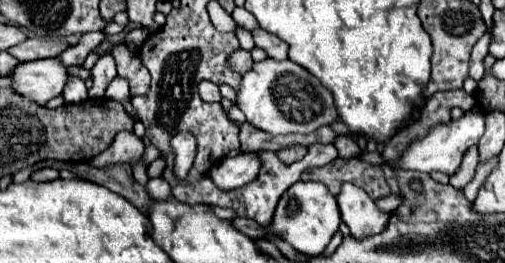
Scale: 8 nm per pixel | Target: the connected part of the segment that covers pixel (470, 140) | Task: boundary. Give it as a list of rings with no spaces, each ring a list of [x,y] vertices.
[[[467,112],[461,120],[453,120],[449,126],[443,124],[443,126],[435,126],[423,140],[417,140],[413,142],[401,156],[401,162],[399,166],[407,168],[407,170],[417,170],[417,172],[433,172],[433,170],[439,170],[439,172],[445,172],[445,174],[453,174],[459,164],[461,164],[461,158],[463,158],[463,152],[477,144],[479,138],[483,136],[483,130],[485,130],[485,116],[483,114],[475,114],[475,112]]]

